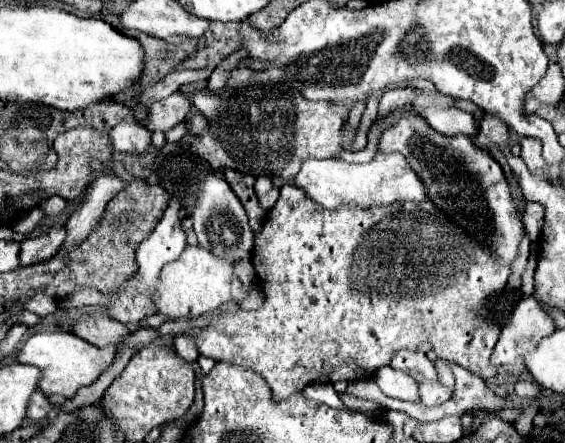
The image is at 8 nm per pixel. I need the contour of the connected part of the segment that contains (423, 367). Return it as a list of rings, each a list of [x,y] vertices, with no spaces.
[[[409,349],[395,351],[391,357],[391,367],[411,375],[419,383],[425,379],[437,379],[437,371],[433,363],[421,351],[409,351]]]

